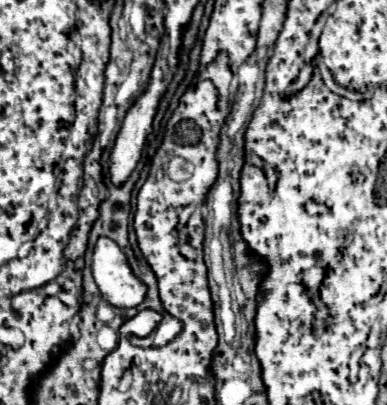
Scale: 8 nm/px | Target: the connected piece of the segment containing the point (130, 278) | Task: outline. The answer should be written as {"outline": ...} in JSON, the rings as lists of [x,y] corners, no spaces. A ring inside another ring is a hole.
{"outline":[[[98,238],[92,274],[102,298],[116,308],[136,308],[146,298],[148,286],[134,276],[126,254],[110,238]]]}

